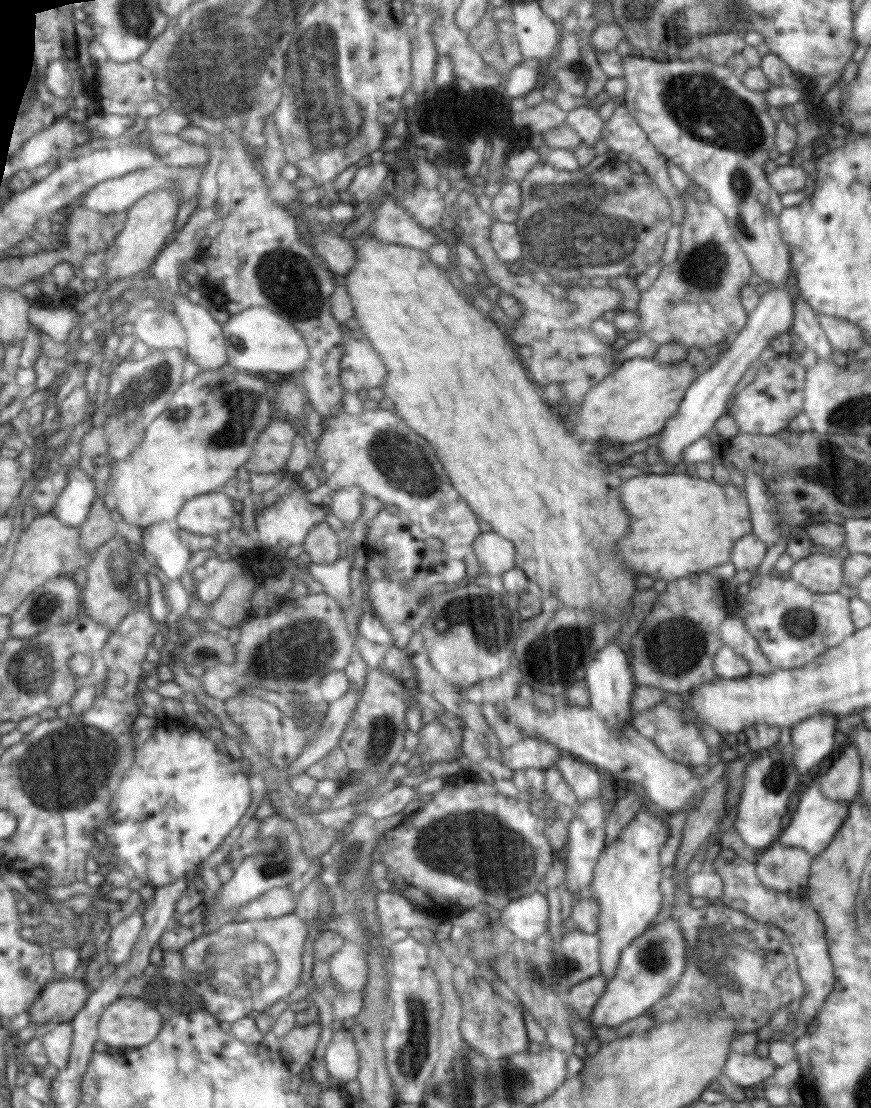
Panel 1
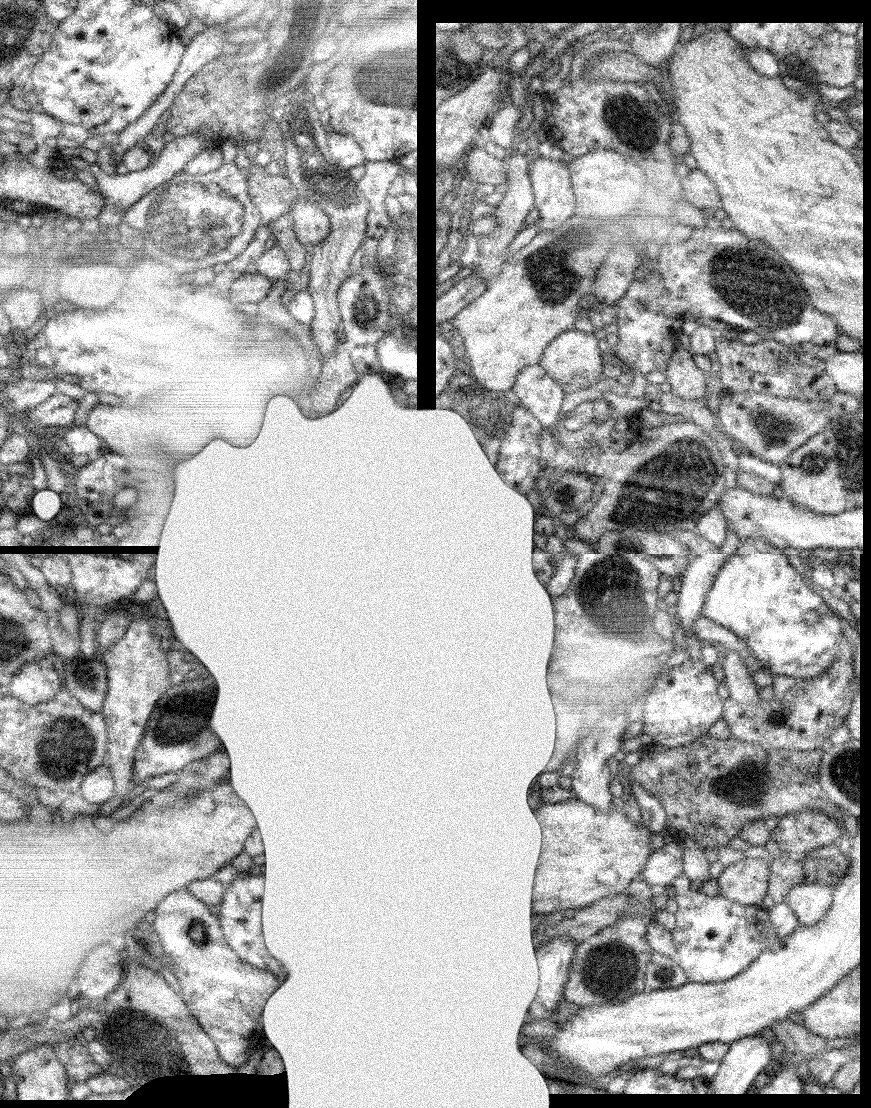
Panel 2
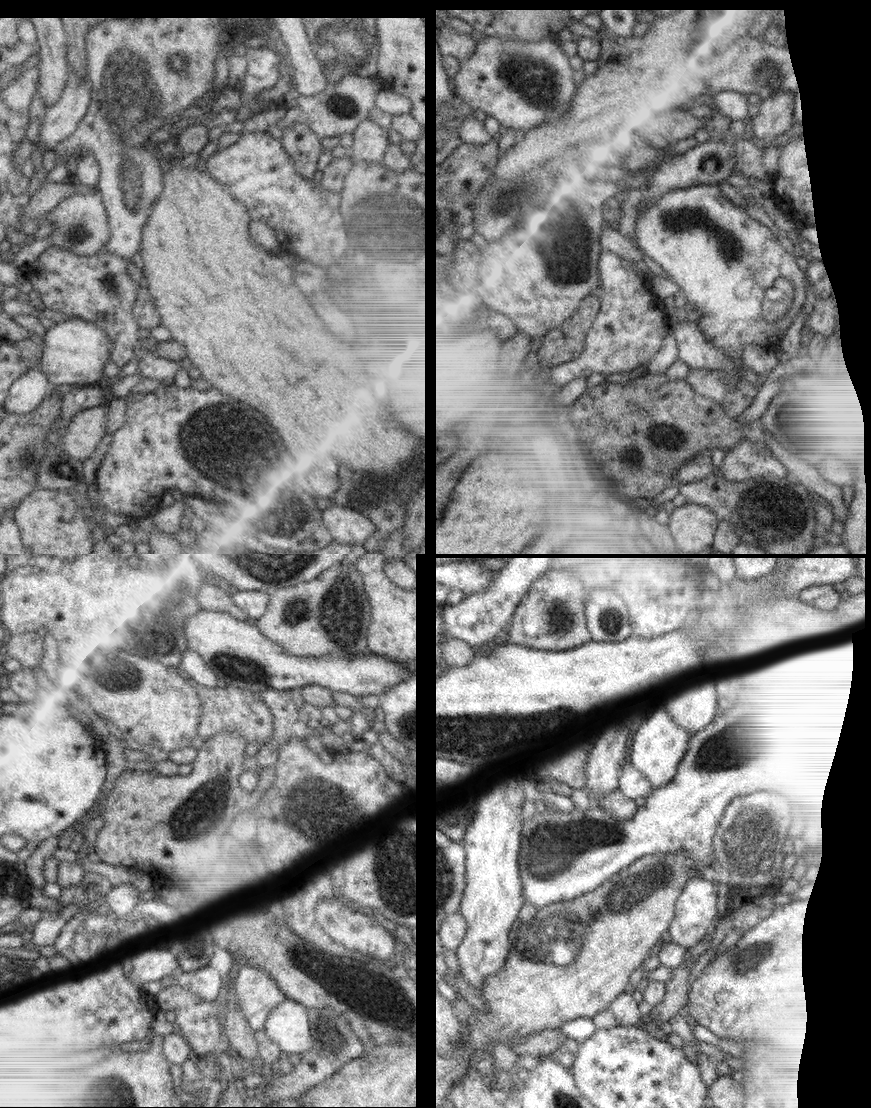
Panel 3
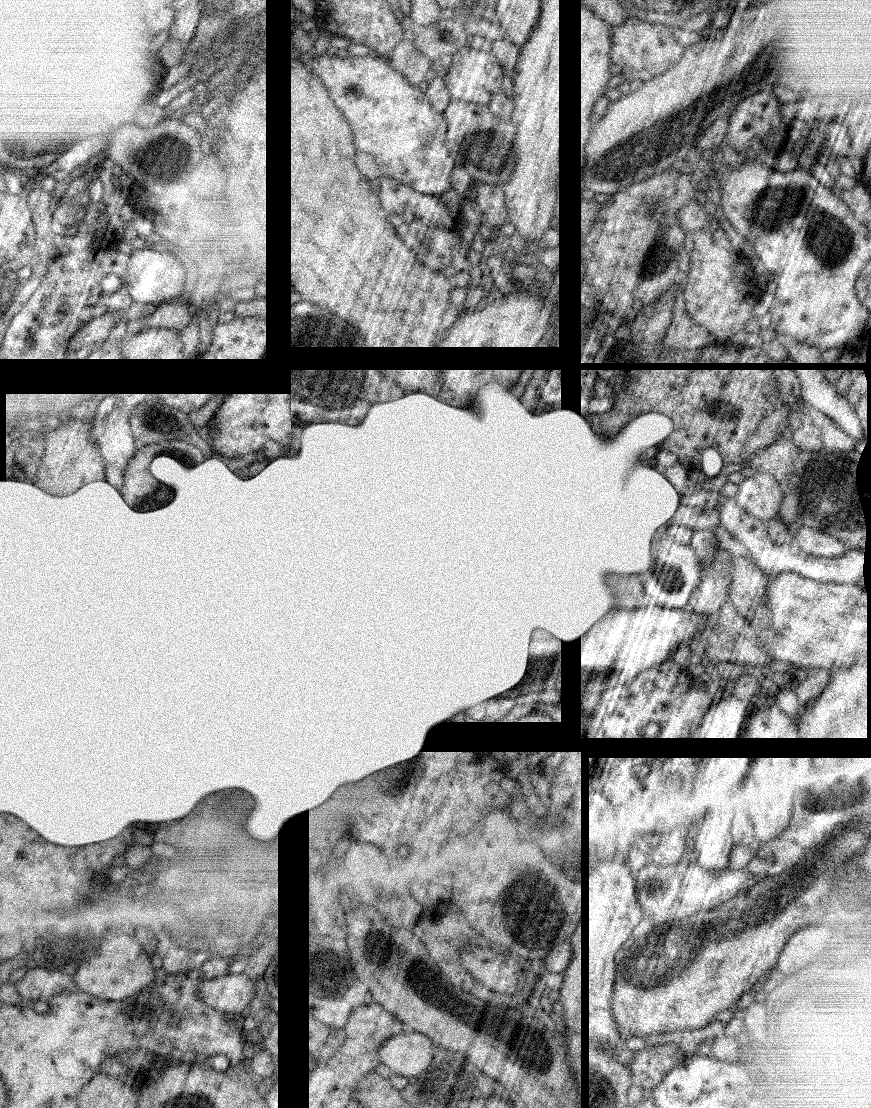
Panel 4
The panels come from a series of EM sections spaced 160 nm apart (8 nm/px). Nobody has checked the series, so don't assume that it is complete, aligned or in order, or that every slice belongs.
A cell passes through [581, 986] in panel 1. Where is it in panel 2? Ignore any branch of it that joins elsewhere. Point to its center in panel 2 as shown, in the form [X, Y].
[98, 786]

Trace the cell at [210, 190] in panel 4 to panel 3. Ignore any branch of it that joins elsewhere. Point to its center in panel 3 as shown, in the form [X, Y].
[134, 93]

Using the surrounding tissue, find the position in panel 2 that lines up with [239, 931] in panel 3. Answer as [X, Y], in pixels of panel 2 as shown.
[337, 261]

